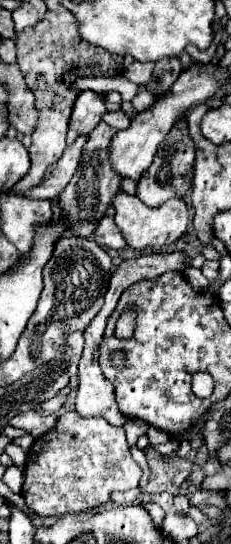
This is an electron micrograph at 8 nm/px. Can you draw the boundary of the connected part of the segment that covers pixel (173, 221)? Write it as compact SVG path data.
M118 192L112 200L112 206L116 208L114 222L122 230L128 246L134 250L146 250L146 248L162 248L168 244L174 244L188 228L188 206L186 202L180 200L168 200L164 206L150 208L144 202L140 202L136 196L128 196L126 192Z

